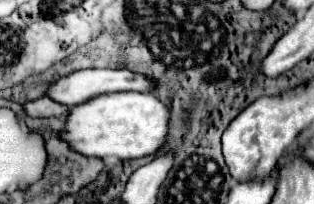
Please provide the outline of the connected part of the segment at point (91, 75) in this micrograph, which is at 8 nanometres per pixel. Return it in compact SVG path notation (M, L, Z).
M80 69L70 75L62 75L54 81L46 95L66 107L80 105L102 93L118 91L142 91L148 93L154 83L138 73L128 69Z

